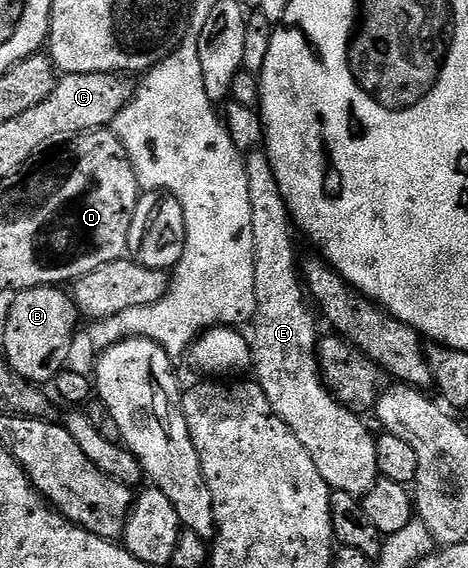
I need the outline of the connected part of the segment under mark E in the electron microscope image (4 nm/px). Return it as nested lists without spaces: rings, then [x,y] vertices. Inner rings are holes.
[[[262,151],[251,152],[249,156],[246,157],[246,170],[248,171],[248,203],[252,203],[252,247],[254,248],[254,266],[256,267],[256,311],[254,312],[252,322],[252,328],[254,328],[254,337],[252,333],[252,373],[255,373],[253,376],[256,378],[256,384],[264,391],[264,395],[268,395],[268,403],[272,403],[272,411],[276,411],[276,415],[280,415],[280,419],[284,419],[284,423],[288,423],[288,427],[296,435],[296,439],[300,439],[300,443],[304,443],[308,455],[312,455],[312,463],[316,463],[316,471],[320,471],[320,475],[324,475],[324,479],[329,483],[331,490],[339,493],[347,493],[348,495],[361,499],[365,497],[368,491],[372,491],[374,484],[380,480],[378,464],[376,463],[375,434],[370,434],[369,431],[366,430],[365,423],[362,422],[365,420],[363,420],[359,414],[345,409],[344,406],[330,394],[322,381],[322,373],[318,370],[318,339],[320,330],[318,330],[317,323],[314,322],[316,313],[312,308],[311,302],[308,300],[308,294],[300,276],[298,253],[294,250],[296,229],[291,222],[288,207],[284,203],[284,195],[280,195],[280,183],[276,183],[276,171],[272,171],[270,158]]]

